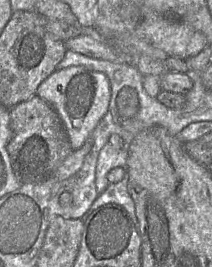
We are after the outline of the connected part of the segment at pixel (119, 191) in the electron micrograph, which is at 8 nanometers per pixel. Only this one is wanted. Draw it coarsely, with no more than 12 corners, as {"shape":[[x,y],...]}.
{"shape":[[127,167],[122,180],[109,183],[80,219],[106,204],[117,204],[129,213],[136,231],[140,226],[128,192]]}

